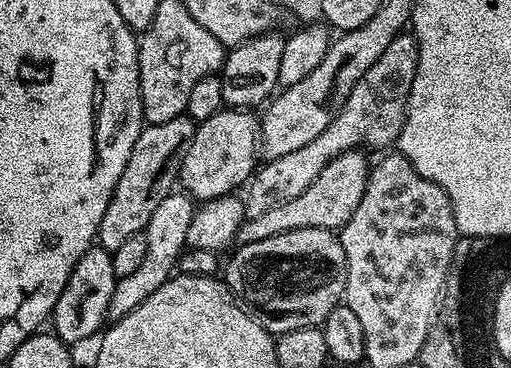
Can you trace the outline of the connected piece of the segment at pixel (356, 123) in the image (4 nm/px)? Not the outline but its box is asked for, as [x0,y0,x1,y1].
[244,34,417,217]

